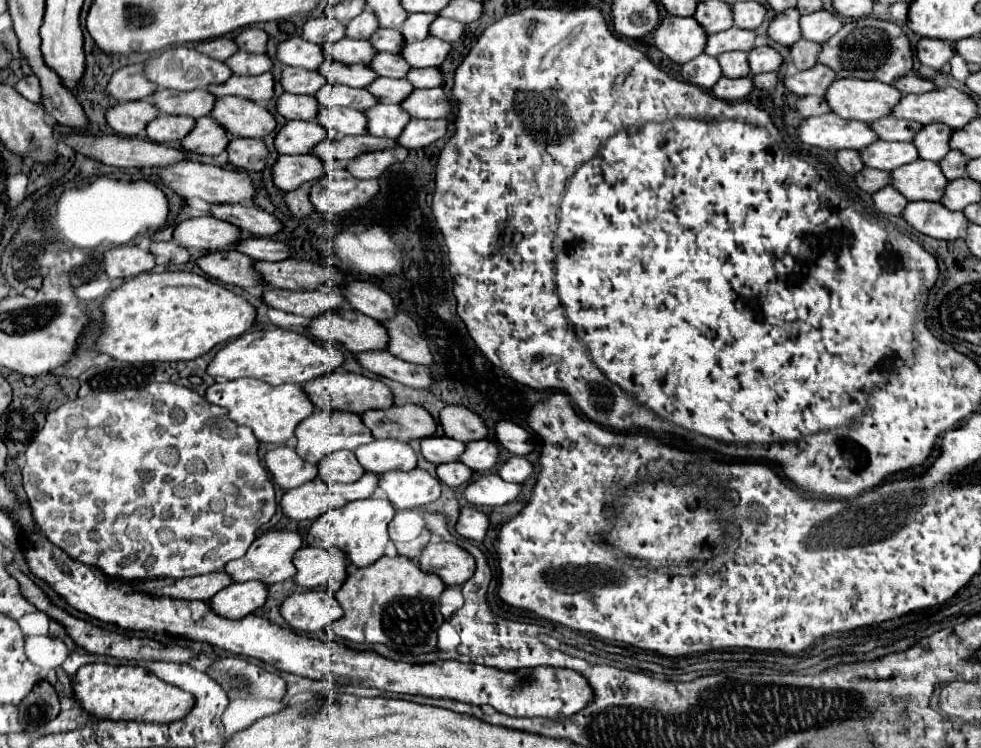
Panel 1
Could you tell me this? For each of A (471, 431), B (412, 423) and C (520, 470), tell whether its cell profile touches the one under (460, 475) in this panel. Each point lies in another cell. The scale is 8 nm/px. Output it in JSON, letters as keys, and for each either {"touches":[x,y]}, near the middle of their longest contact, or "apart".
{"A":"apart","B":"apart","C":"apart"}

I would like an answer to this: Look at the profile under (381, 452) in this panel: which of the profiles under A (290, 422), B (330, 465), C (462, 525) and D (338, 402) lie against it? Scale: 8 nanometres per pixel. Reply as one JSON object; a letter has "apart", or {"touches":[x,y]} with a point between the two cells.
{"A":"apart","B":{"touches":[358,462]},"C":"apart","D":"apart"}

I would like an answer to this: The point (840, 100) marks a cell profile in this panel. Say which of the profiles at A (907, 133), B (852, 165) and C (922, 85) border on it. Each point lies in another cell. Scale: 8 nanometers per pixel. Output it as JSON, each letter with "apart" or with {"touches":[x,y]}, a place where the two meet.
{"A":{"touches":[879,118]},"B":"apart","C":{"touches":[897,89]}}

